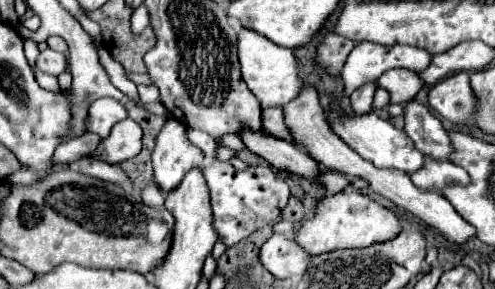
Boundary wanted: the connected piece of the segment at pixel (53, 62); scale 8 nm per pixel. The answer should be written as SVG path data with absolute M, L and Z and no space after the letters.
M46 48L44 52L40 52L40 56L36 60L36 68L40 72L58 76L58 74L62 74L66 70L66 56L60 54L60 52L54 52L50 48Z

